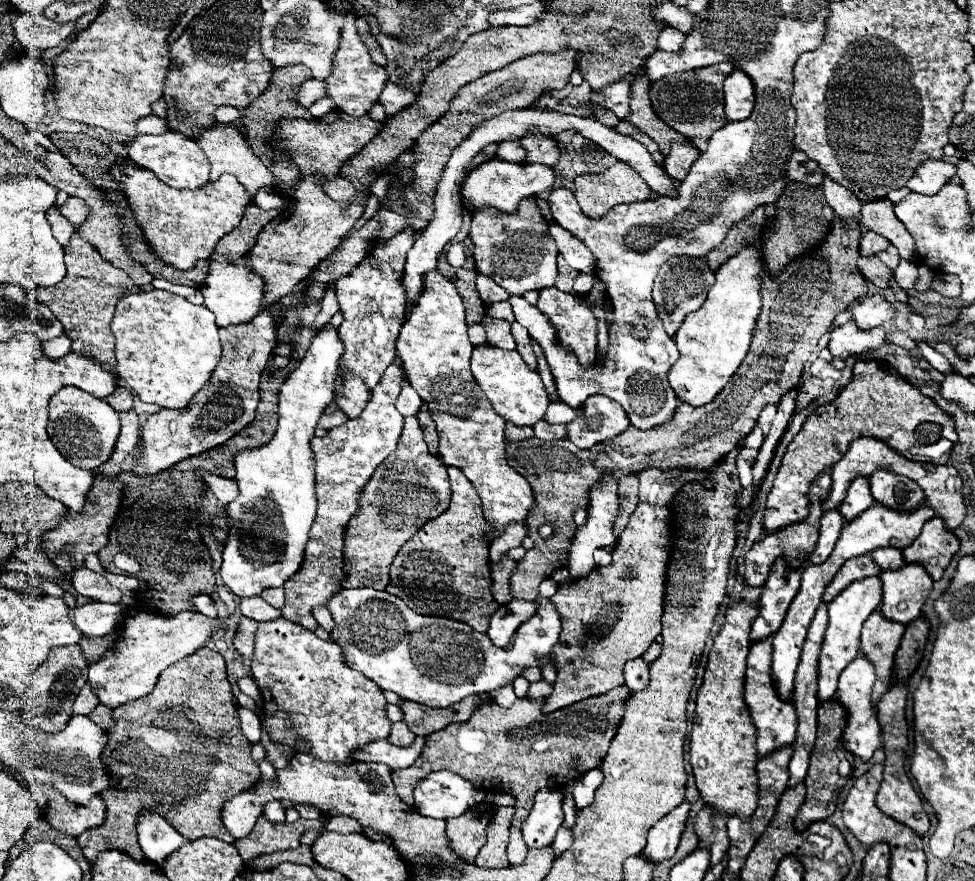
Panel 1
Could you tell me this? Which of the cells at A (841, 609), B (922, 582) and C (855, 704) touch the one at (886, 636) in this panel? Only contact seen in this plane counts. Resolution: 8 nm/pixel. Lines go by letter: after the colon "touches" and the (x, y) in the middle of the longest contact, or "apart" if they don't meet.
A: touches (862, 627)
B: touches (890, 619)
C: touches (875, 675)

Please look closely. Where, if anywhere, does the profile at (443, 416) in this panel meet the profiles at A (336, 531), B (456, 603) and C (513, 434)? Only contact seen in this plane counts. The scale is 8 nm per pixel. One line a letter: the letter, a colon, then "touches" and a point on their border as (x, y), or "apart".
A: touches (403, 370)
B: touches (478, 494)
C: touches (504, 432)

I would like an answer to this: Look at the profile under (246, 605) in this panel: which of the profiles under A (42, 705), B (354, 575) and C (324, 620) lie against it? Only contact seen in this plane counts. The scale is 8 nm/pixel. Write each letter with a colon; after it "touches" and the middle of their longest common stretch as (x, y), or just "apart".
A: apart
B: apart
C: apart

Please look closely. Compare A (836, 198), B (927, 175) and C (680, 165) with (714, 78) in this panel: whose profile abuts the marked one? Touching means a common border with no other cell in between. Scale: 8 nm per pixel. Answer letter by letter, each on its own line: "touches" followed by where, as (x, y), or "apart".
A: apart
B: apart
C: touches (694, 146)

